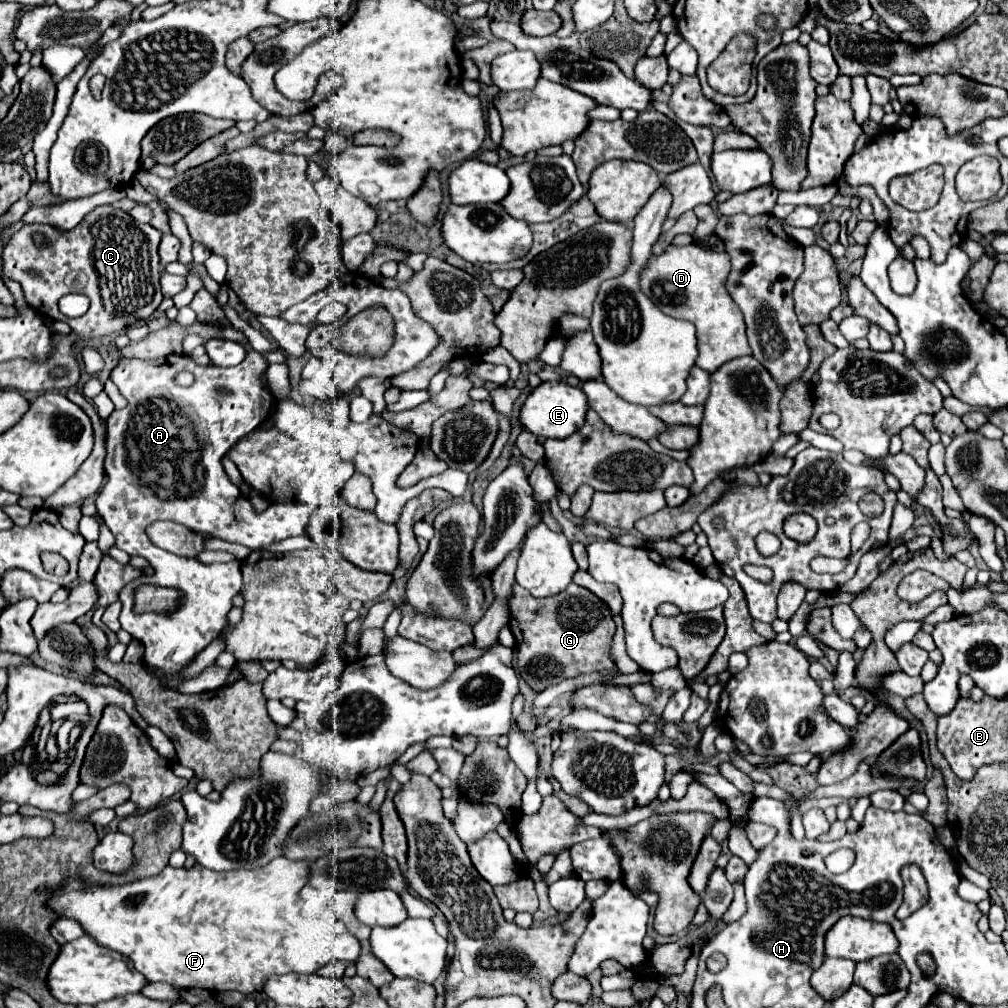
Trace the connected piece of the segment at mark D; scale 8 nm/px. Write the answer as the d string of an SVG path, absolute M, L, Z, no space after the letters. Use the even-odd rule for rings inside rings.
M695 242L681 248L669 246L661 256L651 256L641 272L641 290L663 314L695 324L699 342L697 366L707 372L715 372L733 358L751 356L751 348L745 336L743 312L725 288L729 272L731 260L727 252L705 250Z

